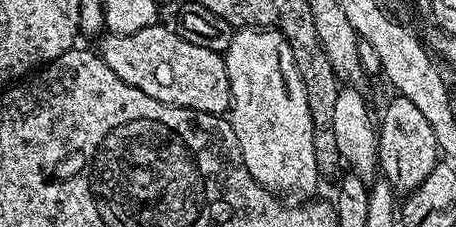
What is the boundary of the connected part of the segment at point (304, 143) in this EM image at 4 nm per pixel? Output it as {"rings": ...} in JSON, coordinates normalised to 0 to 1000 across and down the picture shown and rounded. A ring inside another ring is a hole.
{"rings":[[[539,119],[513,150],[507,198],[489,238],[498,339],[507,357],[507,537],[542,762],[550,762],[568,815],[610,868],[632,868],[643,885],[675,881],[700,802],[691,586],[673,392],[638,203],[612,137]]]}

